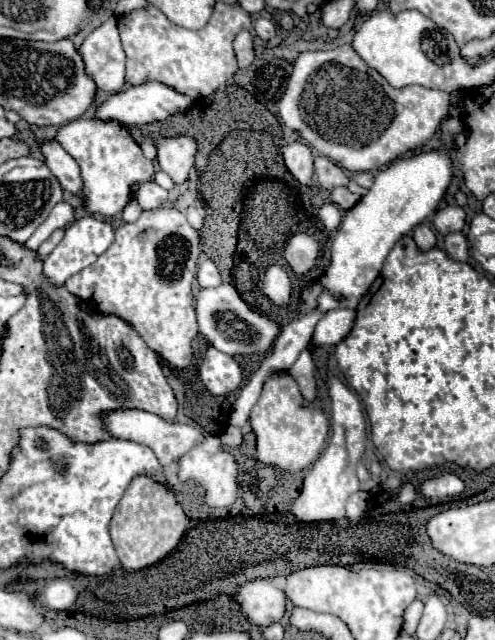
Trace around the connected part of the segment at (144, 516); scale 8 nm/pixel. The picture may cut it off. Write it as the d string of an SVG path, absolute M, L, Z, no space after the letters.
M141 476L135 478L127 492L123 494L111 518L109 532L123 568L141 570L167 556L179 544L183 532L187 530L187 524L189 518L185 516L181 504L177 502L175 492L167 490L165 486L147 476Z

